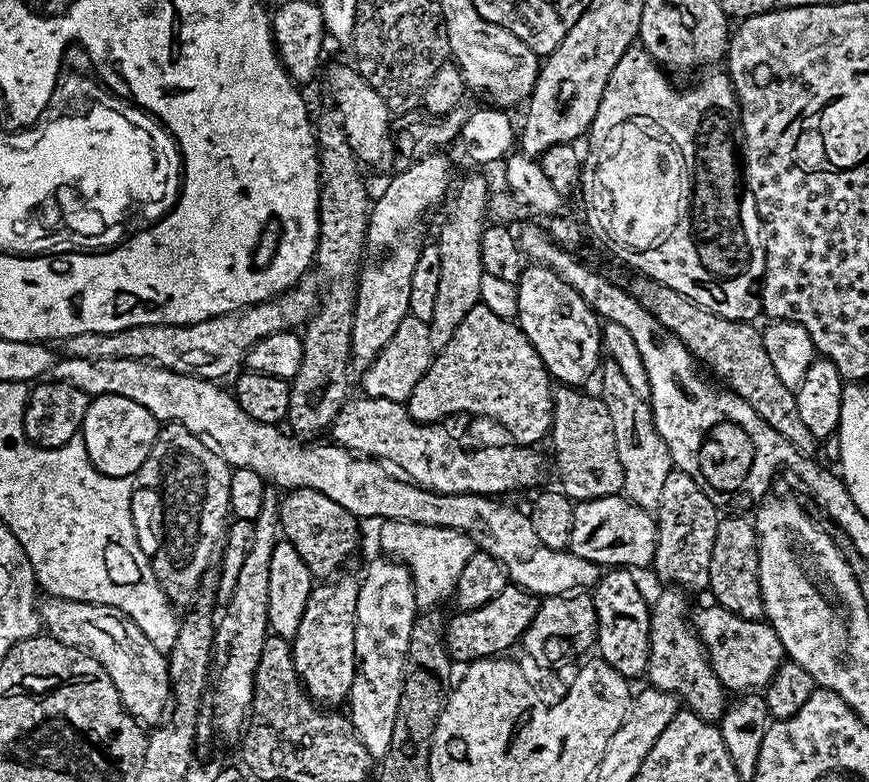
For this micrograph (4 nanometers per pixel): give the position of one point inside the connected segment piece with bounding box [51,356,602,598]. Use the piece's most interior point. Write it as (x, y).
(360, 484)

